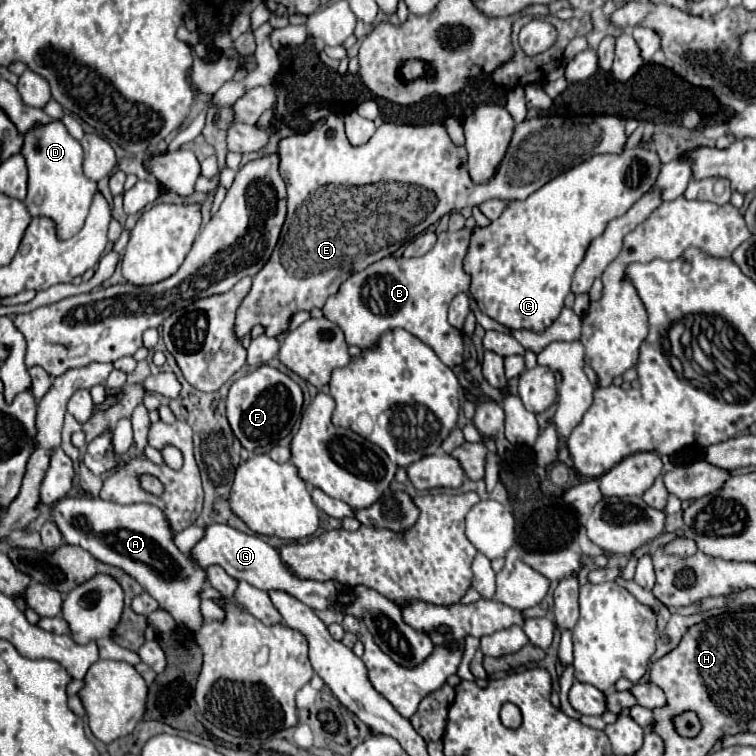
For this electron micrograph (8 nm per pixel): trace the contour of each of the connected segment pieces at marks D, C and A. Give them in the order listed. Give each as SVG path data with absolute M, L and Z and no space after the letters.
M60 121L34 127L24 135L22 155L28 163L28 197L24 199L32 217L48 217L56 225L58 239L76 235L96 195L96 183L82 173L82 145L72 139Z
M638 145L620 155L594 155L590 161L584 161L572 167L572 171L558 175L552 179L552 183L546 183L528 199L508 203L496 221L492 221L488 227L476 225L472 231L470 247L462 261L464 271L470 275L468 295L478 303L484 315L510 329L544 331L560 315L564 297L570 293L574 269L584 259L590 241L604 233L608 221L624 215L628 207L644 197L658 173L660 159L656 151Z
M88 495L64 497L52 505L50 519L62 533L64 543L80 545L98 561L114 565L134 577L144 591L160 603L160 609L168 611L180 627L188 627L192 631L202 627L198 591L204 585L204 569L198 567L190 555L176 549L164 513L156 505L118 505Z

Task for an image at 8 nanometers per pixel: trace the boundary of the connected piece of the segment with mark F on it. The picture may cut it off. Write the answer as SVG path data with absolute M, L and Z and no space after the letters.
M260 365L232 383L226 399L226 413L234 435L248 451L254 451L260 445L276 445L294 429L296 421L300 419L302 389L286 373L270 365Z

